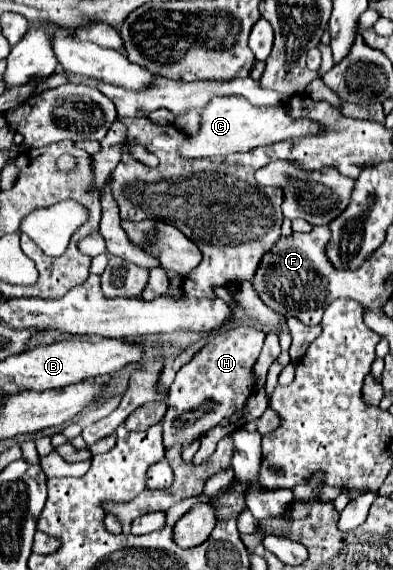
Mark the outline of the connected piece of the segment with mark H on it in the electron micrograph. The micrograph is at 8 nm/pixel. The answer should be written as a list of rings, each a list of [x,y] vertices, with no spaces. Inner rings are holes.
[[[238,327],[232,331],[222,331],[214,335],[208,345],[196,353],[196,357],[186,363],[170,385],[168,411],[162,419],[164,425],[164,447],[176,443],[188,445],[196,437],[204,435],[208,429],[218,425],[222,419],[232,417],[242,409],[252,393],[254,365],[264,343],[264,333],[252,327]]]

